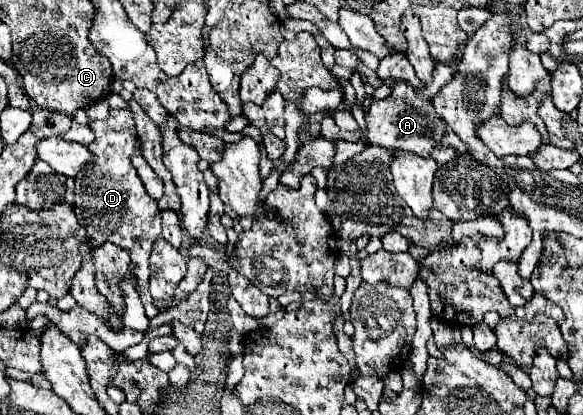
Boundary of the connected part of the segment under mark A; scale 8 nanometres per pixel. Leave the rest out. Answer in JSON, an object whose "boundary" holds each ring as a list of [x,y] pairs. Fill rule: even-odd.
{"boundary":[[[436,64],[434,68],[434,80],[432,84],[424,86],[420,94],[412,90],[406,82],[396,82],[392,84],[392,94],[384,100],[372,100],[370,108],[366,112],[366,146],[388,146],[388,148],[398,148],[406,152],[414,152],[420,156],[430,156],[434,146],[438,146],[442,134],[444,134],[444,122],[442,118],[434,112],[432,102],[428,102],[450,78],[456,66],[446,66],[446,64]]]}

